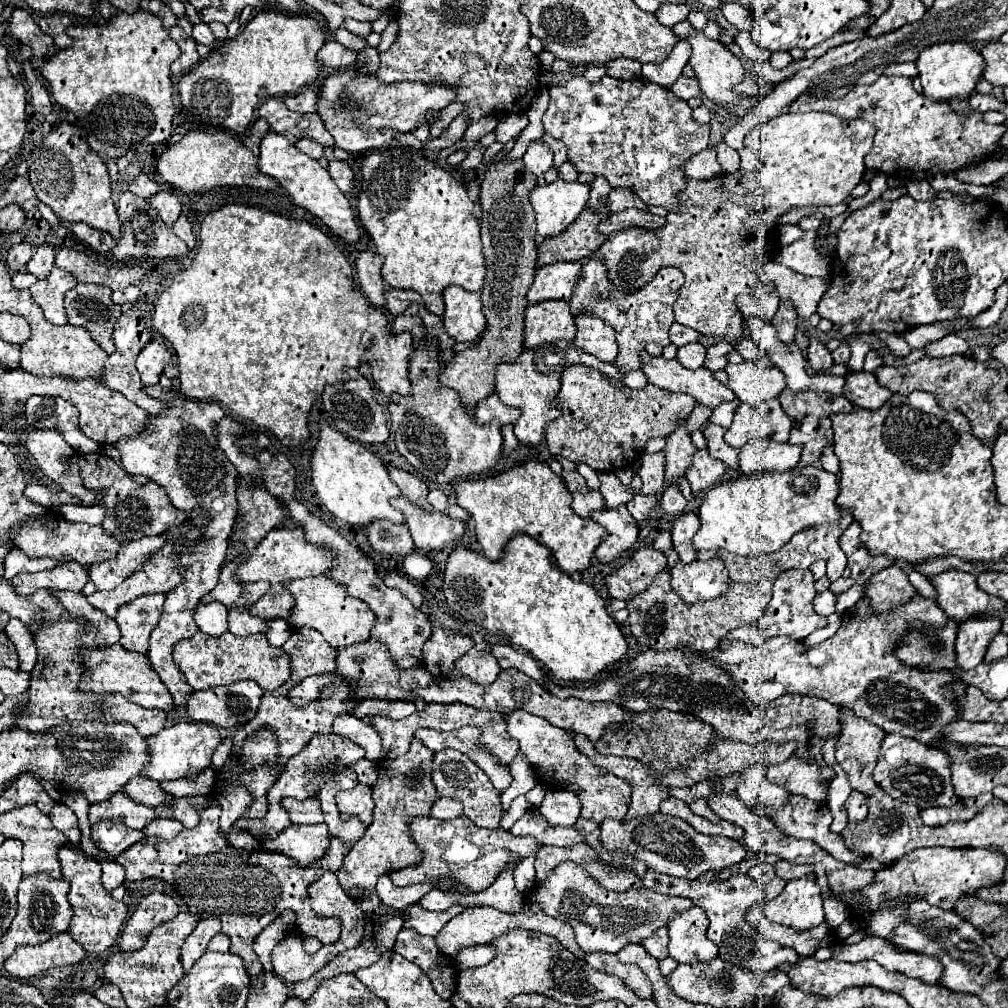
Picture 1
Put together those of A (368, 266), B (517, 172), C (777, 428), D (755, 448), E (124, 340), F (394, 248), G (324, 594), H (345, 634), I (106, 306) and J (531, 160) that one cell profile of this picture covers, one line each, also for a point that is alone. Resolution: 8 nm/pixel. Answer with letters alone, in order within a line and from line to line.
A
B
C
D
E
F
G H
I
J

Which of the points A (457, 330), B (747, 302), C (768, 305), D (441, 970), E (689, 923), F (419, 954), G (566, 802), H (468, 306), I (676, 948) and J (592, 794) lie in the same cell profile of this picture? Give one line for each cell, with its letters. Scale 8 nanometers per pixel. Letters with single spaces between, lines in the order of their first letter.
A H
B C
D F
E I
G
J

